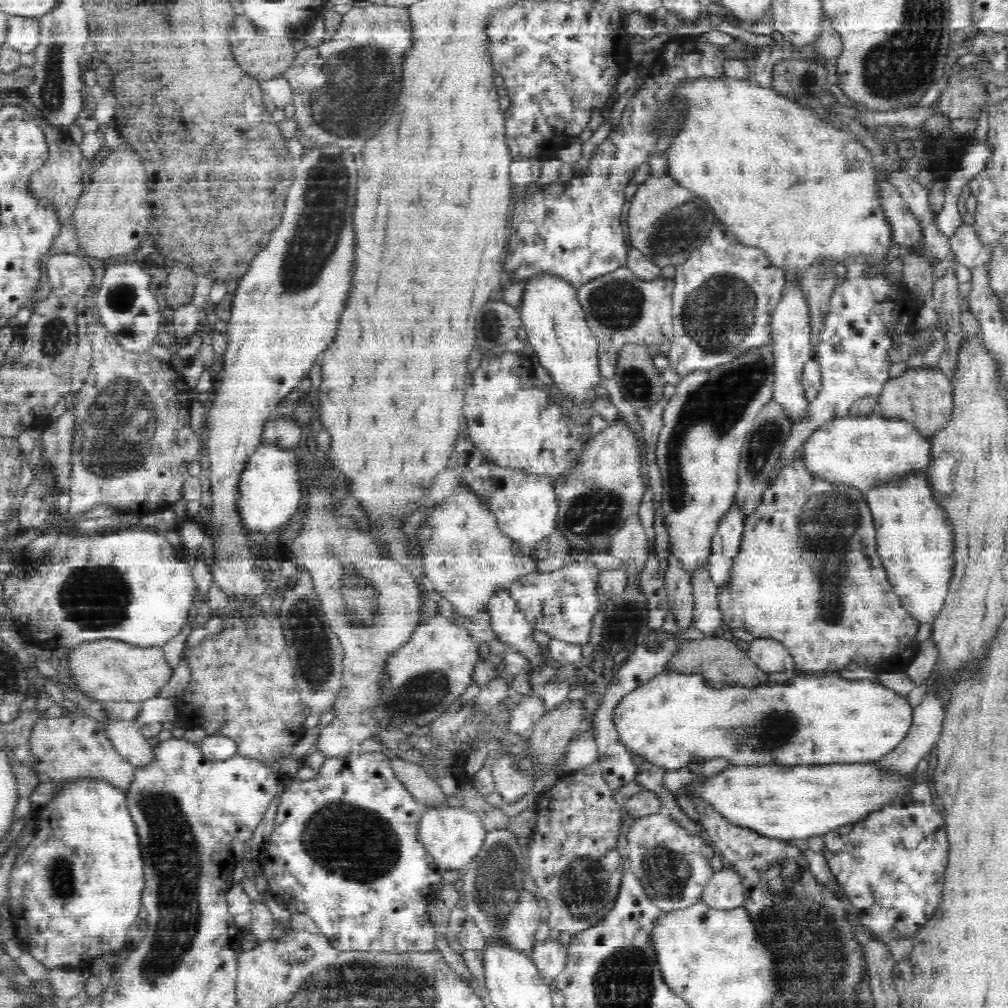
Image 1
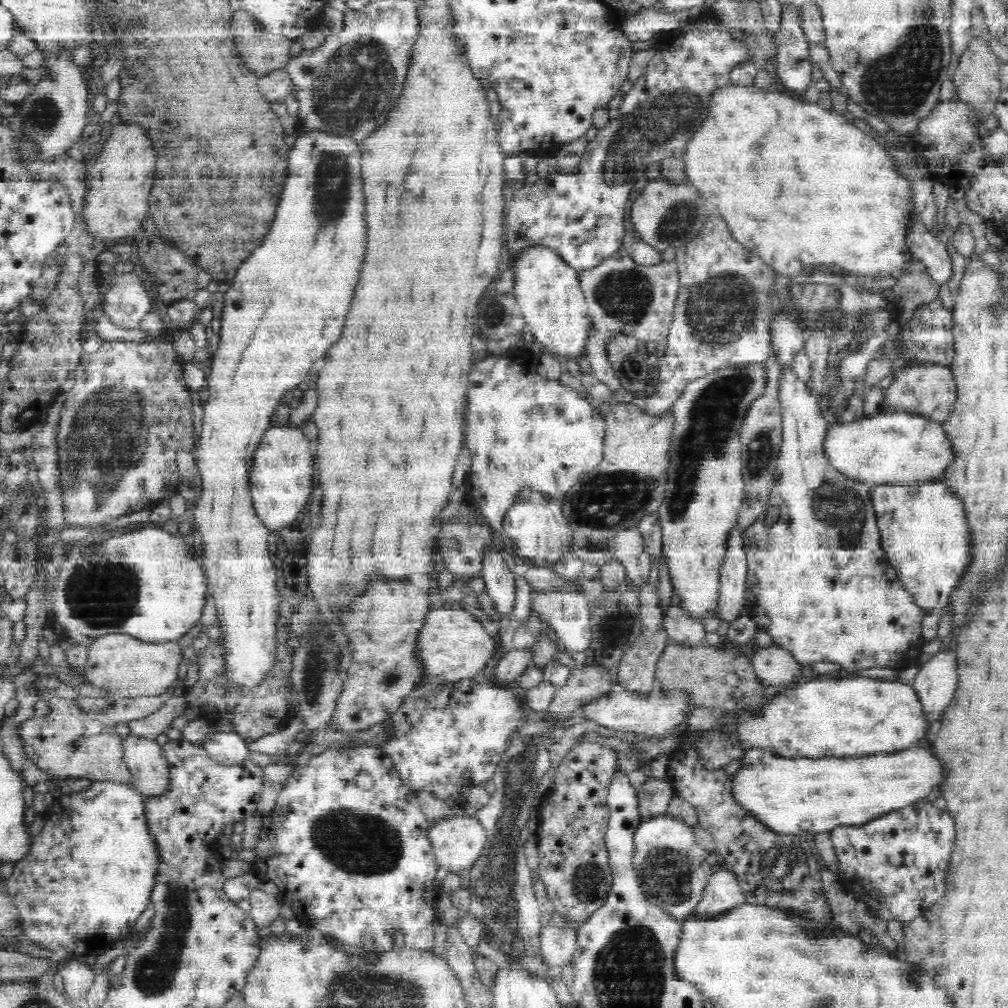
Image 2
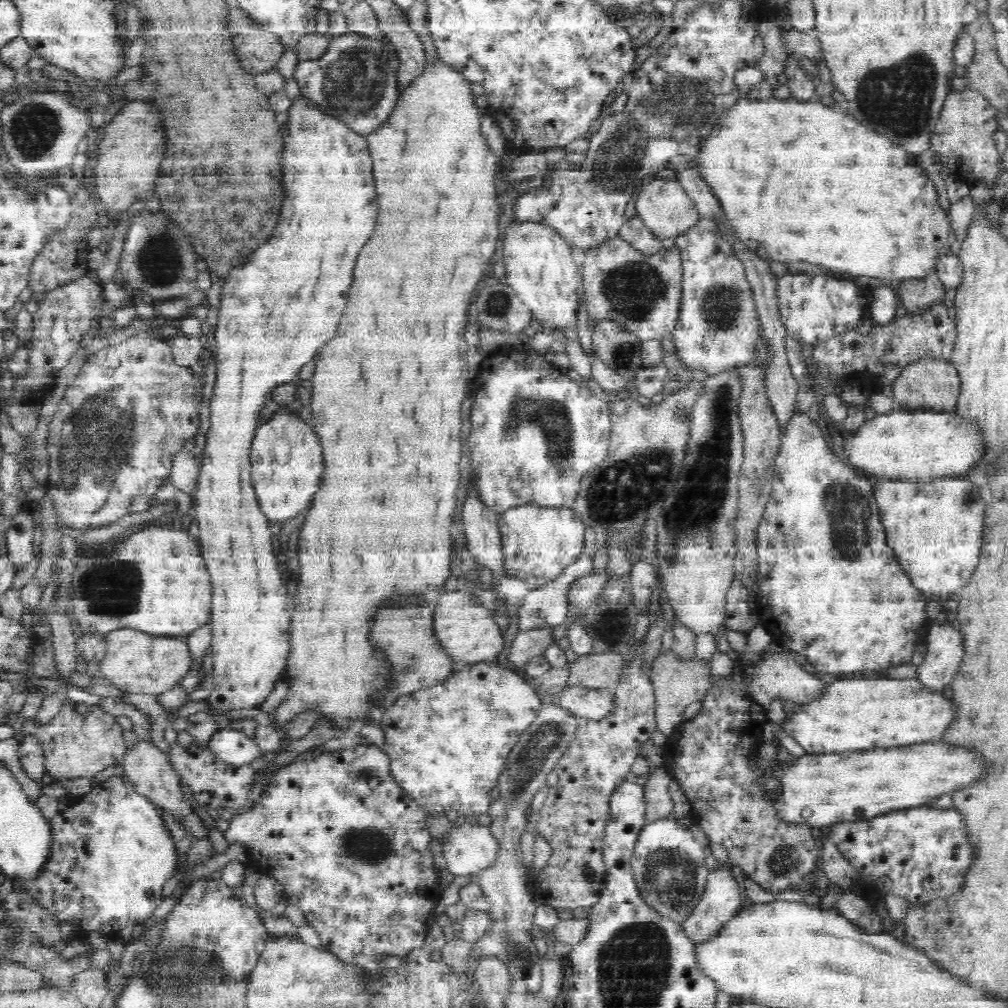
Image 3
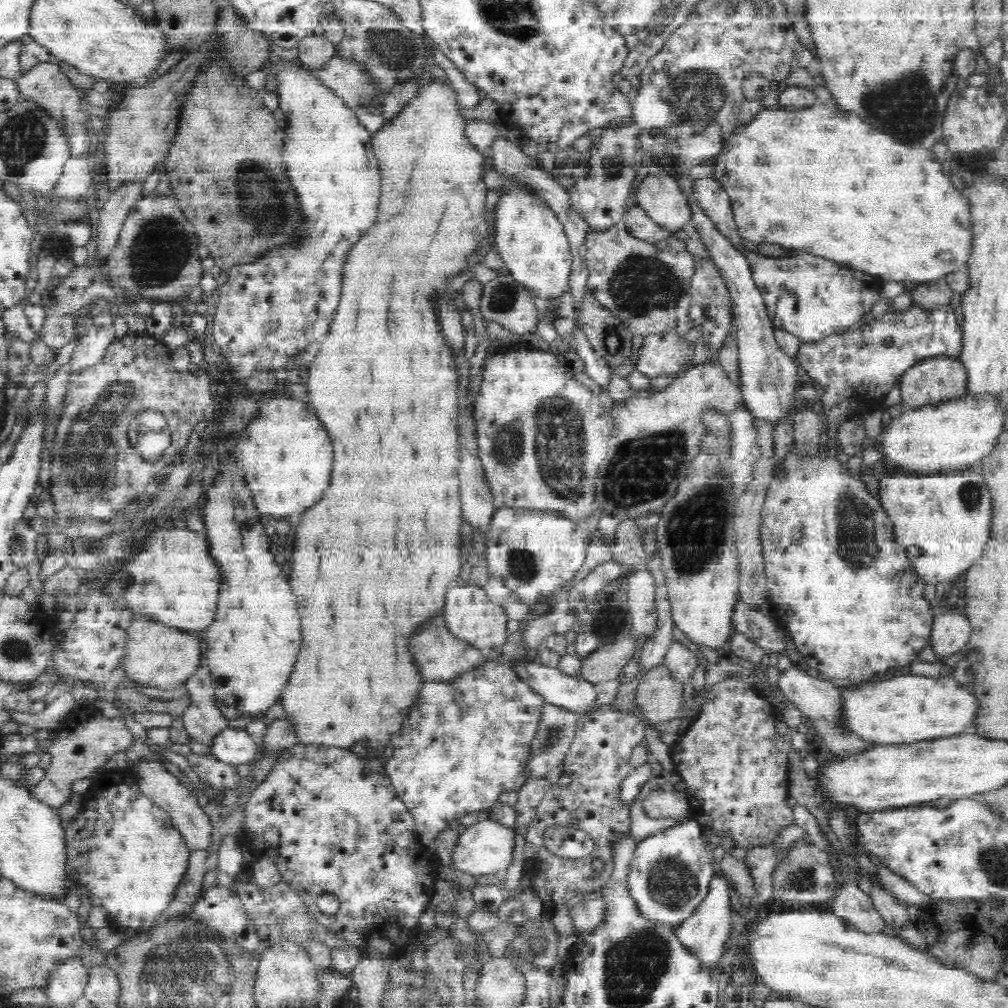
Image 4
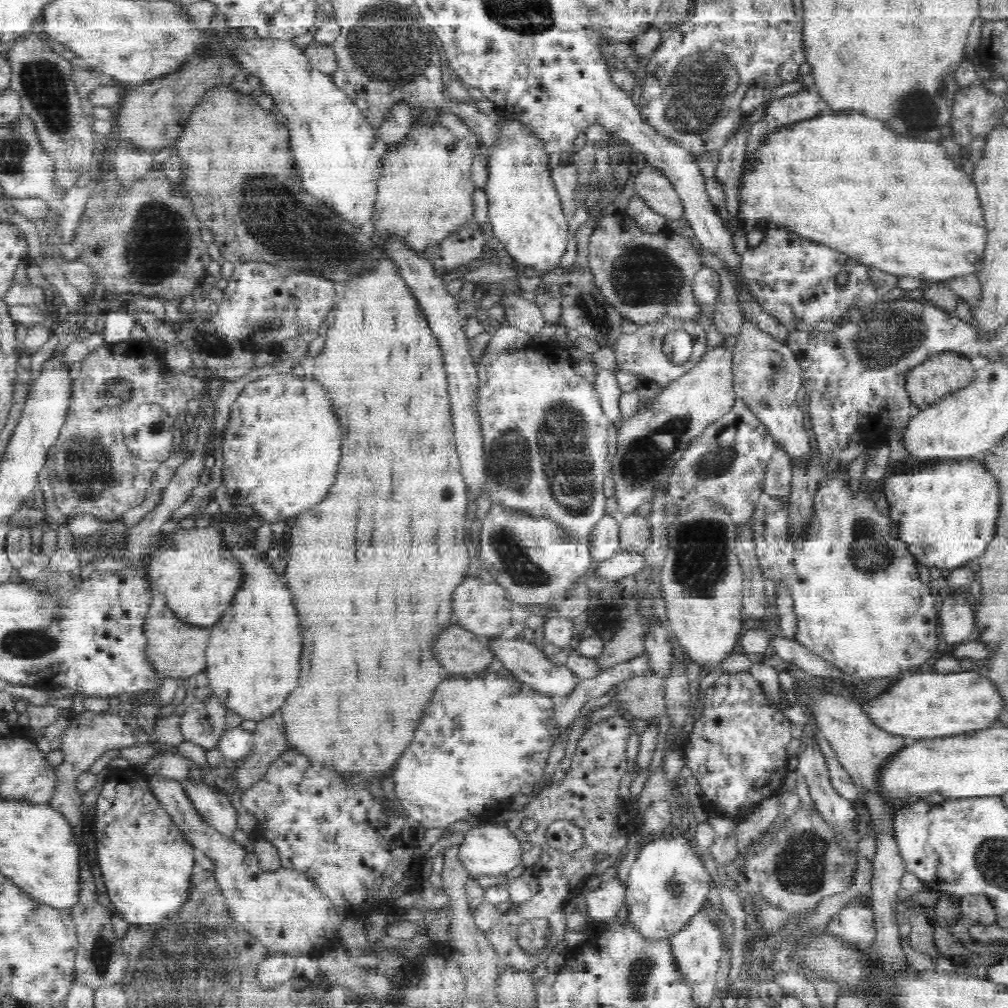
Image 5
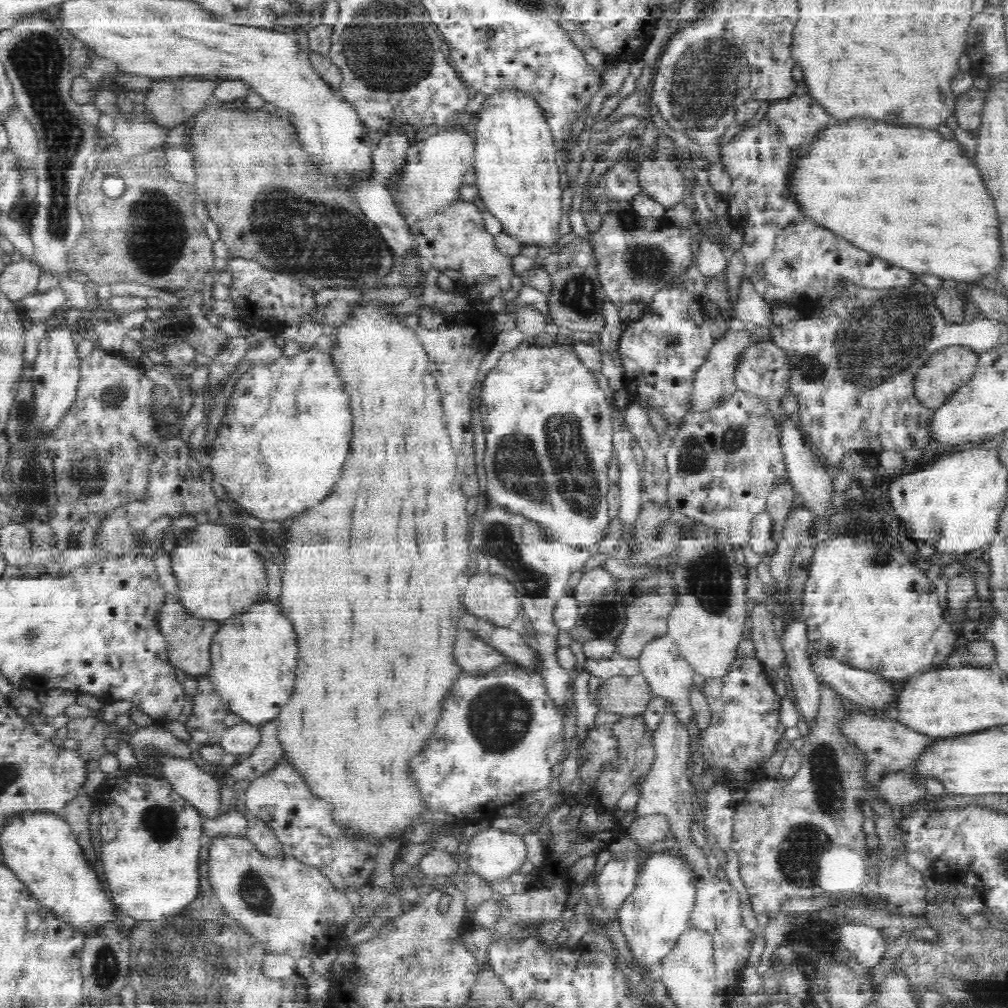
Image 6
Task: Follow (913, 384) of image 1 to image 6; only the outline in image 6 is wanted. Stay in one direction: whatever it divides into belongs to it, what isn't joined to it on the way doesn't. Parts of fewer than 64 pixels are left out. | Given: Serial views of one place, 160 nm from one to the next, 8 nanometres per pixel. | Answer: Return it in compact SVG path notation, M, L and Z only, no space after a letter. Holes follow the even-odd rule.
M954 344L935 352L924 365L920 367L915 378L915 396L928 408L937 409L974 374L979 361L979 353L969 346Z

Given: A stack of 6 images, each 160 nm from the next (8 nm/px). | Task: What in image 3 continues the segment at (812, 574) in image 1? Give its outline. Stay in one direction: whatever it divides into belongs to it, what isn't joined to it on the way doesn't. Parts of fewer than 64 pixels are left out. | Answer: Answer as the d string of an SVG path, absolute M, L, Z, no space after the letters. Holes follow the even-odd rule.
M794 415L791 425L781 439L781 449L775 460L775 468L772 472L771 496L766 504L762 521L758 528L758 583L759 594L762 594L764 606L758 607L757 614L761 617L760 624L764 625L773 635L776 643L785 651L794 651L804 655L807 662L814 666L818 674L842 674L842 676L854 676L874 670L888 670L894 666L909 664L916 652L916 646L926 642L929 631L929 618L926 613L927 596L920 588L914 586L910 576L904 572L904 566L900 564L896 553L888 545L887 535L882 525L880 508L876 506L875 486L868 481L868 476L860 477L850 465L845 464L833 453L822 437L822 433L814 423L810 423L804 415Z

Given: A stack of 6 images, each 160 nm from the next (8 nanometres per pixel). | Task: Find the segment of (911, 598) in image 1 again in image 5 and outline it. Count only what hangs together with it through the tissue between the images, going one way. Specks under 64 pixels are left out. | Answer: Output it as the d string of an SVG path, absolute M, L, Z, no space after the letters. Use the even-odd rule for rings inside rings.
M964 456L937 462L934 468L890 475L884 480L883 492L889 503L892 522L898 522L900 541L906 543L911 554L920 563L943 571L971 564L986 552L994 540L1001 512L1001 490L999 479L985 467L981 457Z

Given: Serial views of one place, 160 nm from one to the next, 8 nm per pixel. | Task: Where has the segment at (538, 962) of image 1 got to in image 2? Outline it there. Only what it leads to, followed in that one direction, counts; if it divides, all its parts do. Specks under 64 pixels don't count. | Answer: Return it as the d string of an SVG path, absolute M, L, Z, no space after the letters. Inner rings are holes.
M550 925L542 926L539 943L543 959L550 966L562 967L570 962L577 949L577 932L569 927Z

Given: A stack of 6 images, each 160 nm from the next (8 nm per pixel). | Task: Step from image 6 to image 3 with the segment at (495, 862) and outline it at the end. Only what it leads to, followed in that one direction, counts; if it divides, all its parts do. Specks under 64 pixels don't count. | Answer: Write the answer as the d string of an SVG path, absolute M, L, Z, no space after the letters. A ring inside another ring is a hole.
M468 820L440 842L446 869L455 876L477 875L490 868L501 851L486 820Z

